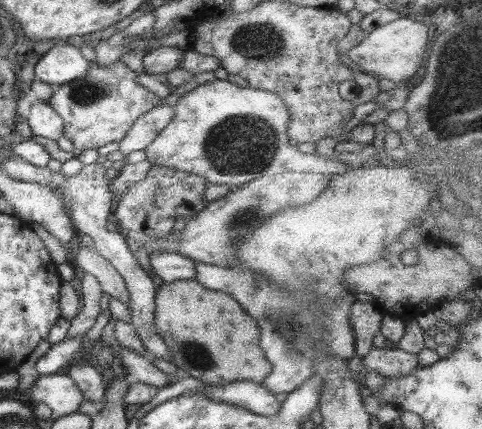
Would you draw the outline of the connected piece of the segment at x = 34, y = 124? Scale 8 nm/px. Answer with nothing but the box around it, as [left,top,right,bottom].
[26,102,63,142]

